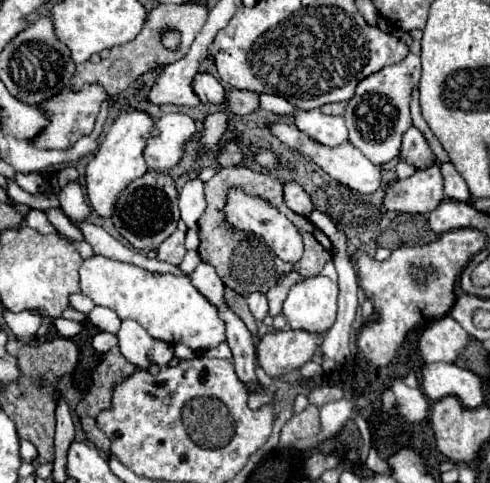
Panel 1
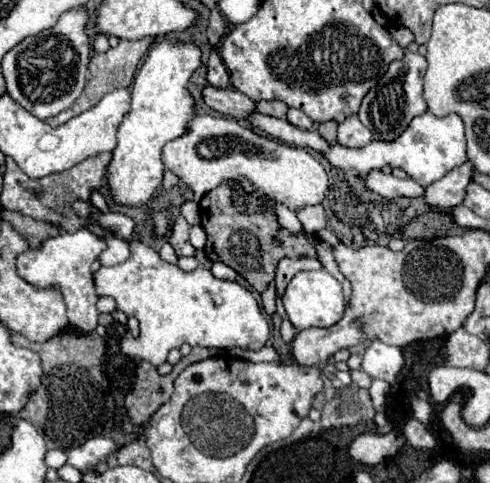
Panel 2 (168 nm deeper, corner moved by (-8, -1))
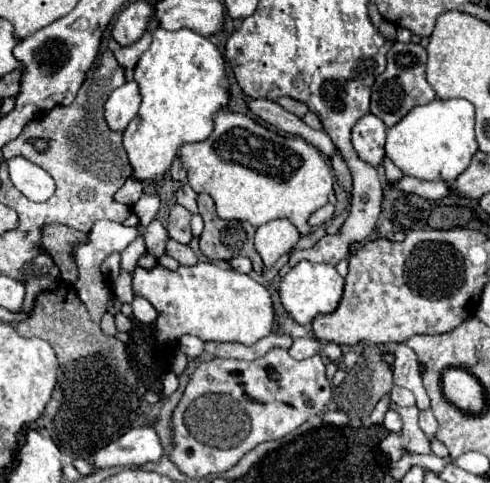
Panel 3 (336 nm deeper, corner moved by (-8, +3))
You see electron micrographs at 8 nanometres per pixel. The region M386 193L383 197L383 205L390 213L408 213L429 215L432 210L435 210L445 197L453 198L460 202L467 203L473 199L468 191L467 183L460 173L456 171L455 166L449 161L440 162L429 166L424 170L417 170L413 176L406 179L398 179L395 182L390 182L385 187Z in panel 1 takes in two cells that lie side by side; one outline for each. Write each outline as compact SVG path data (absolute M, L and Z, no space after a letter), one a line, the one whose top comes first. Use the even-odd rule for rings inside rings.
M437 161L437 165L440 168L440 173L443 175L443 192L445 197L465 203L473 199L472 195L470 195L470 191L468 191L467 183L464 178L460 176L460 173L456 171L452 163L449 161Z
M437 164L417 170L413 176L390 182L383 205L390 213L429 215L445 198L443 175Z

